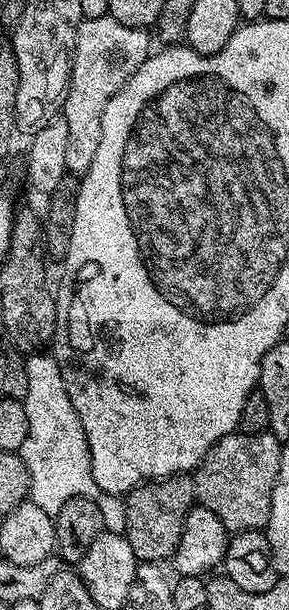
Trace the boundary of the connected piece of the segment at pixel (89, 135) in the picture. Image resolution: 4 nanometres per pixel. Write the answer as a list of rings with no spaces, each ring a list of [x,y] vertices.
[[[108,16],[86,18],[79,24],[69,67],[69,85],[63,95],[63,116],[69,133],[65,169],[70,175],[84,175],[101,135],[101,109],[149,57],[149,34],[148,29],[119,24],[119,20]]]

